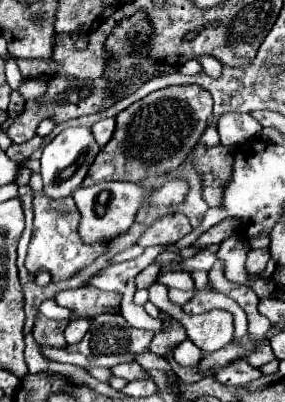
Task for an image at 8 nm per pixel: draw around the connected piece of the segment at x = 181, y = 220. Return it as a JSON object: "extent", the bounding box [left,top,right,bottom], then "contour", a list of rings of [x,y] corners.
{"extent":[137,213,191,247],"contour":[[[169,213],[163,219],[155,221],[145,229],[145,233],[137,239],[137,245],[151,247],[151,245],[173,245],[181,237],[191,233],[189,219],[183,213]]]}

